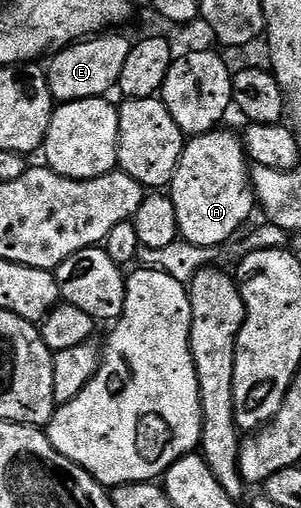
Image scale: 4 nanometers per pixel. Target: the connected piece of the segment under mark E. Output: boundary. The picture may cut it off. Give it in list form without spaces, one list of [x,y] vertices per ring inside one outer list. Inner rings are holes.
[[[100,34],[94,38],[88,38],[82,42],[76,42],[70,48],[62,49],[50,57],[51,68],[46,69],[51,99],[55,102],[68,104],[81,98],[106,97],[107,91],[114,89],[121,78],[121,70],[125,67],[125,60],[131,53],[132,41],[126,40],[123,34]]]

